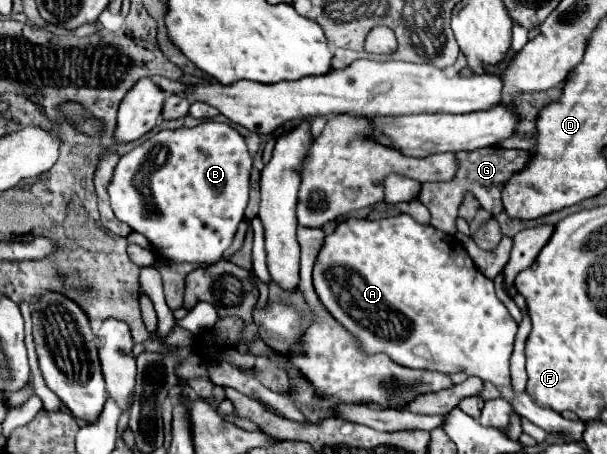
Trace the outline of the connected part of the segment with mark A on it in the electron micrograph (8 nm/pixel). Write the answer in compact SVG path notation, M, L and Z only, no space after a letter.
M408 214L382 220L350 218L348 222L342 222L334 234L324 238L316 256L312 278L314 290L324 308L358 338L366 352L384 352L396 364L404 364L408 368L438 370L446 374L466 372L468 376L490 380L500 390L502 398L506 398L512 408L532 424L544 428L546 432L560 432L566 438L582 438L584 422L570 422L550 408L540 408L528 394L514 398L508 360L512 356L518 324L510 316L508 308L498 300L492 280L476 270L466 248L454 236L450 238L444 232L434 230L434 226L418 224Z

